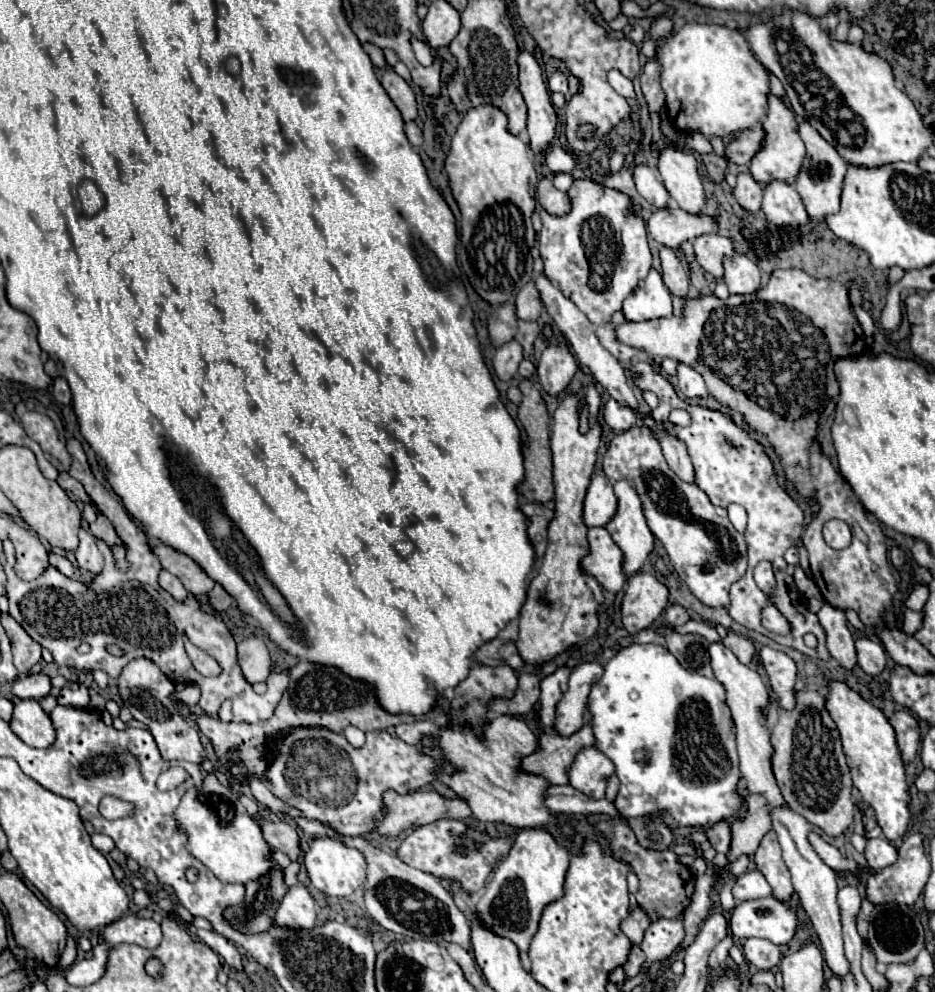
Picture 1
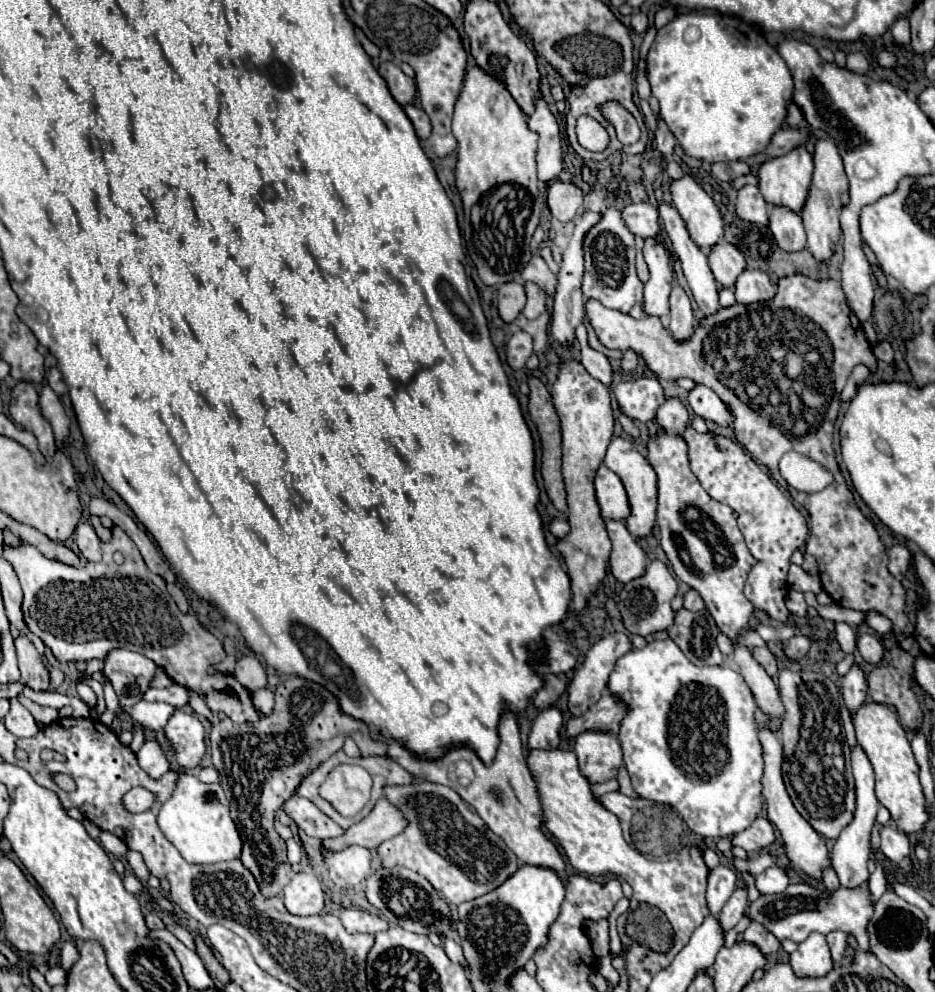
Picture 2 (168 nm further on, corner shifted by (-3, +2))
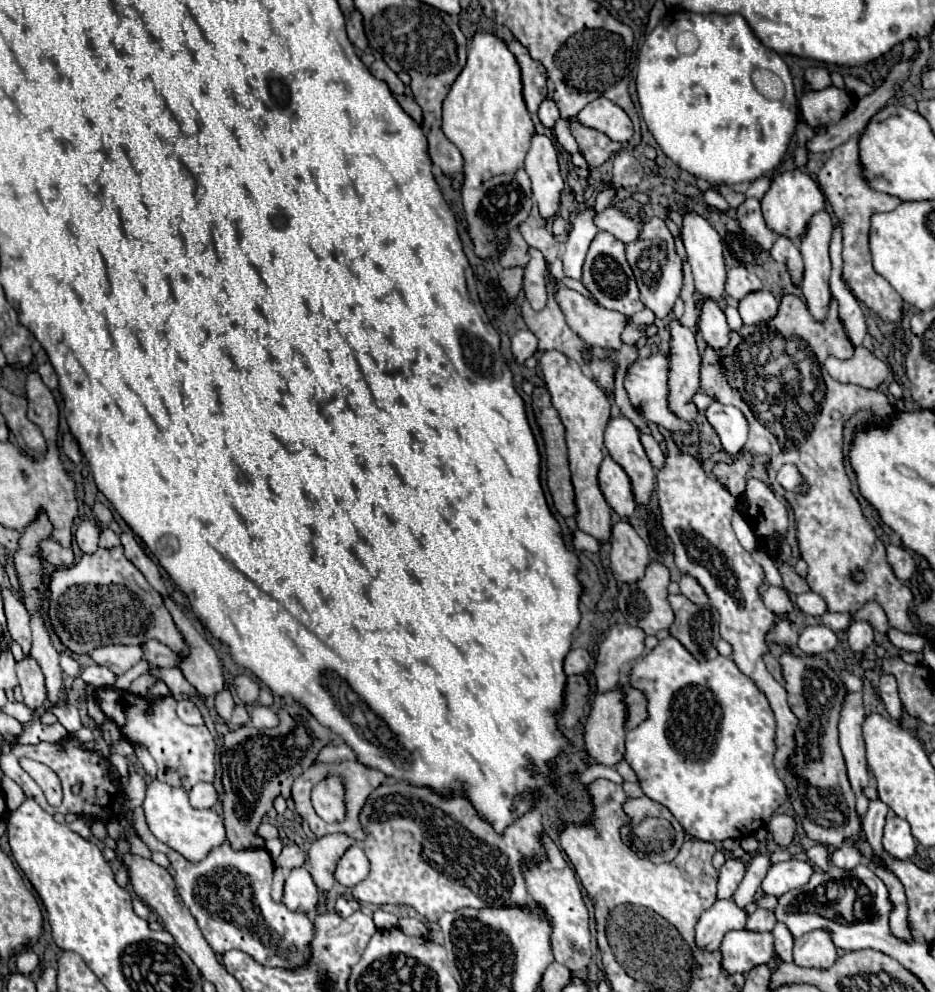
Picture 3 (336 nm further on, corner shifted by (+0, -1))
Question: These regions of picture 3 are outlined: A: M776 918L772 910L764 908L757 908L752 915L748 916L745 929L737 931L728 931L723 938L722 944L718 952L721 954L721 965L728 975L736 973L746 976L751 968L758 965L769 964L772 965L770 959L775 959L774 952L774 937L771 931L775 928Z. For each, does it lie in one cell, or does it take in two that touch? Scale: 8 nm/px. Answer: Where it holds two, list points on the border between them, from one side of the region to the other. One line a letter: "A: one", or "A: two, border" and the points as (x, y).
A: two, border (745, 927), (747, 930), (770, 932)

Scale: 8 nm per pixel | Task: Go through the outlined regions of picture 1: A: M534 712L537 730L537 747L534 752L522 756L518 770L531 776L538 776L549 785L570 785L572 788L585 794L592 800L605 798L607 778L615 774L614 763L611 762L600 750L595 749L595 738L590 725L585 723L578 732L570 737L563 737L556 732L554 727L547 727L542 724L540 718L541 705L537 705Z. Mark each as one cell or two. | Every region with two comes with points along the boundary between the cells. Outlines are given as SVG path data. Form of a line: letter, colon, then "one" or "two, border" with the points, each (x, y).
A: two, border (592, 745), (582, 749), (567, 769), (569, 784)

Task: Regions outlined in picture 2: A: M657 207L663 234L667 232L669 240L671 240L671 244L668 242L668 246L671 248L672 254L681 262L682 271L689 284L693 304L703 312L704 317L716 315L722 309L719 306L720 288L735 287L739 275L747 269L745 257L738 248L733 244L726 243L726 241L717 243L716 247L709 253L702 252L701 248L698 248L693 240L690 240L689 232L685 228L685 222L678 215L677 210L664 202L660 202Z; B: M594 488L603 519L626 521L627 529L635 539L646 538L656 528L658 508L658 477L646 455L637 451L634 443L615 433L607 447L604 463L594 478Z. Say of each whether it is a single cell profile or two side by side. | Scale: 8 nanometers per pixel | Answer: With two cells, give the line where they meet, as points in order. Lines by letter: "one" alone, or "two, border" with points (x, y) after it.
A: two, border (707, 253), (708, 266), (719, 288)
B: two, border (603, 463), (616, 473), (626, 492), (630, 508), (626, 521)

